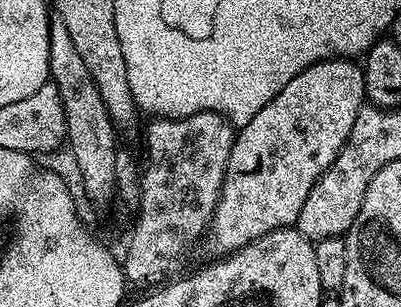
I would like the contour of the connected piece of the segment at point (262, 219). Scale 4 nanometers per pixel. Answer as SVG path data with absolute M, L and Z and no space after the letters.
M353 59L322 60L308 66L252 122L237 129L232 154L228 154L226 177L218 195L218 205L214 217L210 219L208 235L205 237L206 248L211 257L221 258L240 250L245 244L251 244L266 232L277 228L289 228L297 225L298 215L312 186L336 162L336 154L348 143L348 134L352 134L352 122L356 114L367 103L366 78L361 67Z

